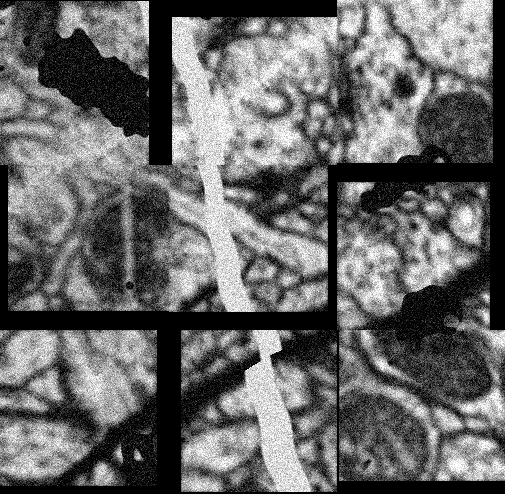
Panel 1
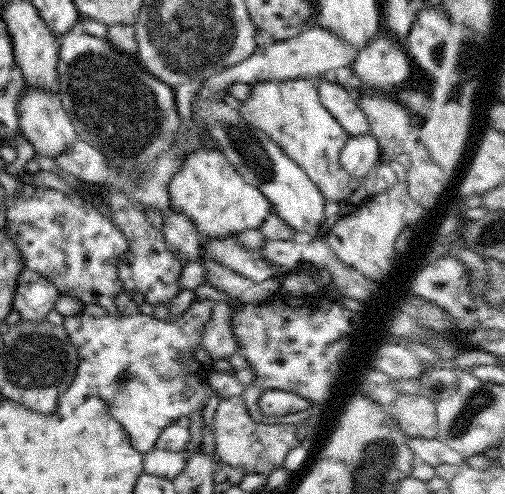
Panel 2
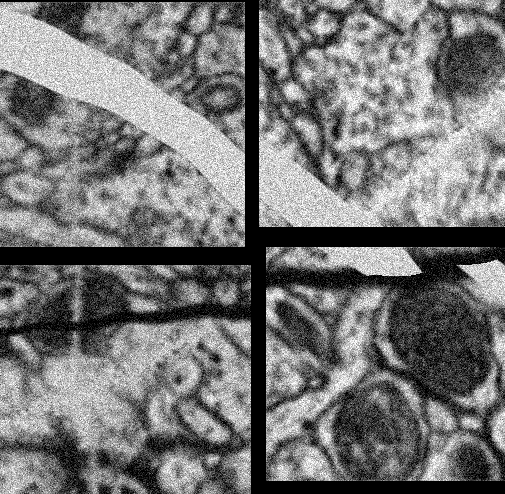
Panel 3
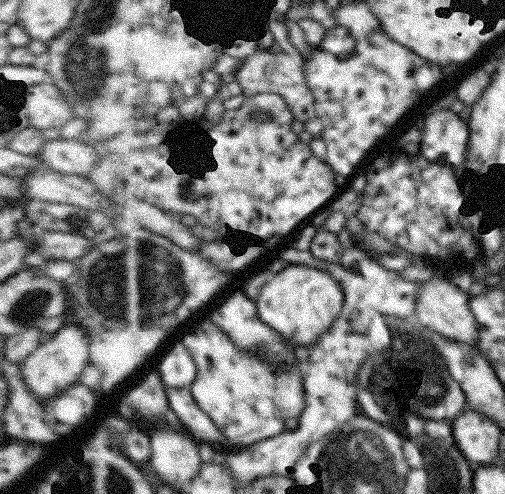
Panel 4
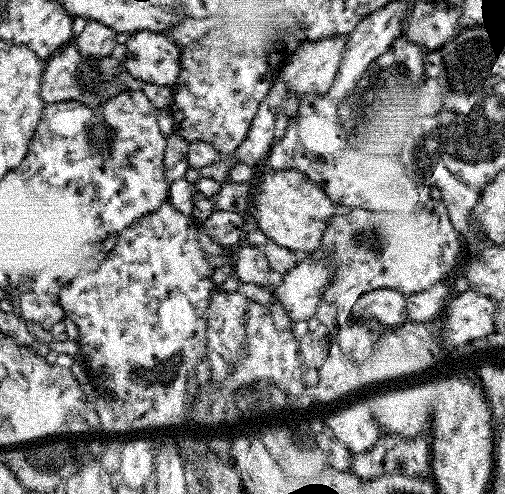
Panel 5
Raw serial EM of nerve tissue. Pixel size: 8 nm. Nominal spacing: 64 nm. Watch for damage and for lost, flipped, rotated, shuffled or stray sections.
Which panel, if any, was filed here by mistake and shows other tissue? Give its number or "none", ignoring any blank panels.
none

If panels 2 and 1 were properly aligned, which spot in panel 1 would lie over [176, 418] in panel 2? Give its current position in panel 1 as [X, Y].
[352, 47]

